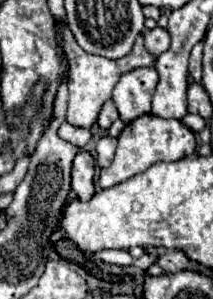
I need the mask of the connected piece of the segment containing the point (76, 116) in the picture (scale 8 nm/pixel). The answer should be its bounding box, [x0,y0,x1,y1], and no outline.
[63,28,155,130]

